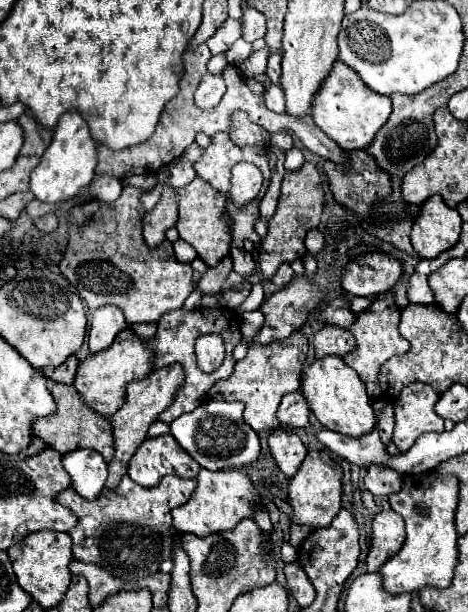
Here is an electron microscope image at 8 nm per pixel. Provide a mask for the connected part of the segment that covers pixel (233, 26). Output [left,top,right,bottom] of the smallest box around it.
[207,19,241,55]

